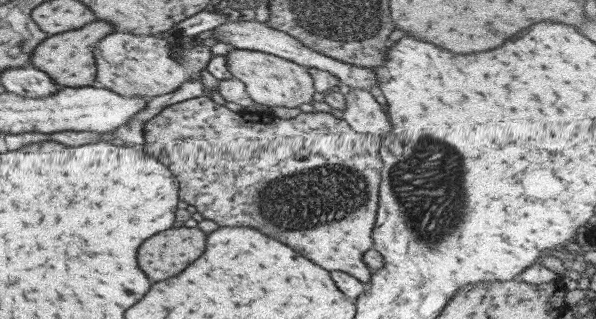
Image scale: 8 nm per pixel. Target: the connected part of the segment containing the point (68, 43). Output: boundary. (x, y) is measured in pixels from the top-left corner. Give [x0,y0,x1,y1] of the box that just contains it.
[30,22,111,88]

